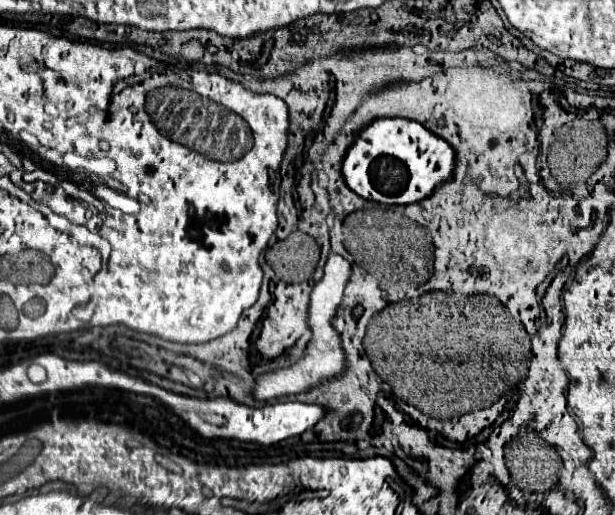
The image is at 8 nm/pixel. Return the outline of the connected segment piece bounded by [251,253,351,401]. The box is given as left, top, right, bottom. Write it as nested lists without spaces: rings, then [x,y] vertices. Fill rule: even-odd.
[[[329,253],[325,269],[323,269],[323,277],[321,281],[315,283],[311,297],[309,297],[309,309],[307,309],[307,325],[311,329],[311,339],[307,343],[307,349],[303,353],[303,357],[293,363],[291,367],[281,367],[281,369],[273,369],[271,373],[261,373],[255,379],[255,385],[251,389],[253,399],[257,401],[267,401],[267,399],[275,399],[281,395],[295,395],[295,393],[303,393],[309,387],[317,385],[317,381],[329,379],[333,375],[339,375],[345,371],[345,357],[343,357],[343,349],[341,349],[341,337],[339,333],[333,329],[331,321],[333,321],[333,313],[337,309],[337,305],[343,299],[343,289],[345,289],[345,281],[349,277],[351,265],[335,253]]]

